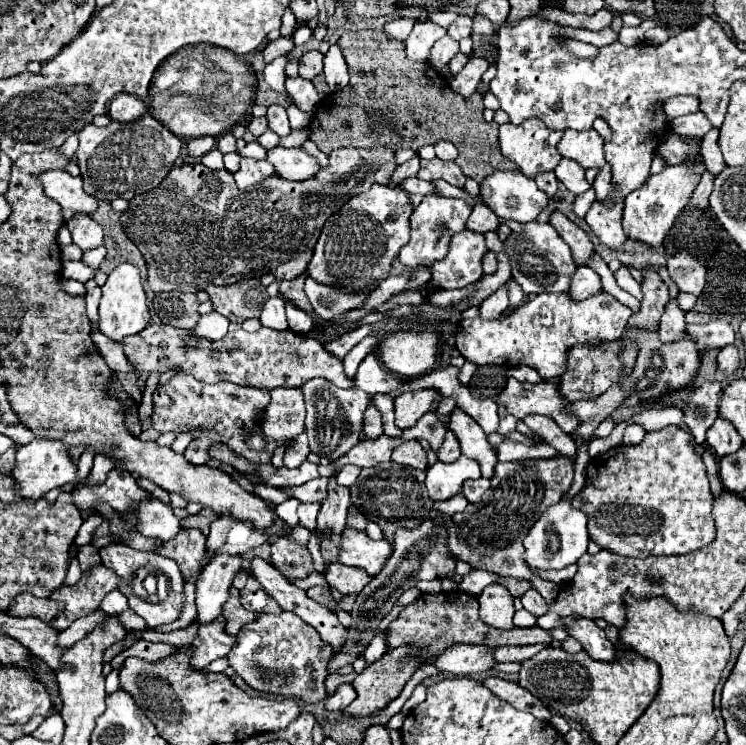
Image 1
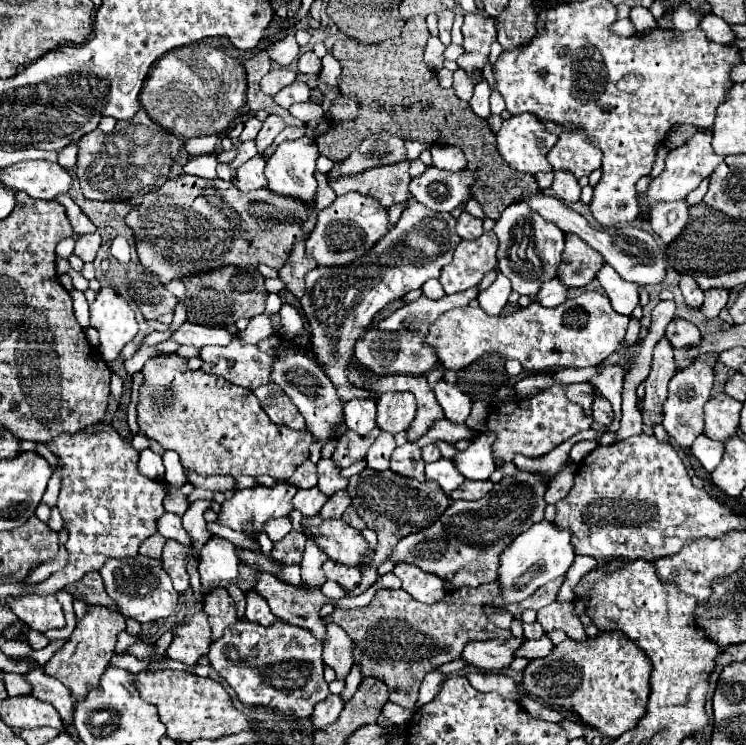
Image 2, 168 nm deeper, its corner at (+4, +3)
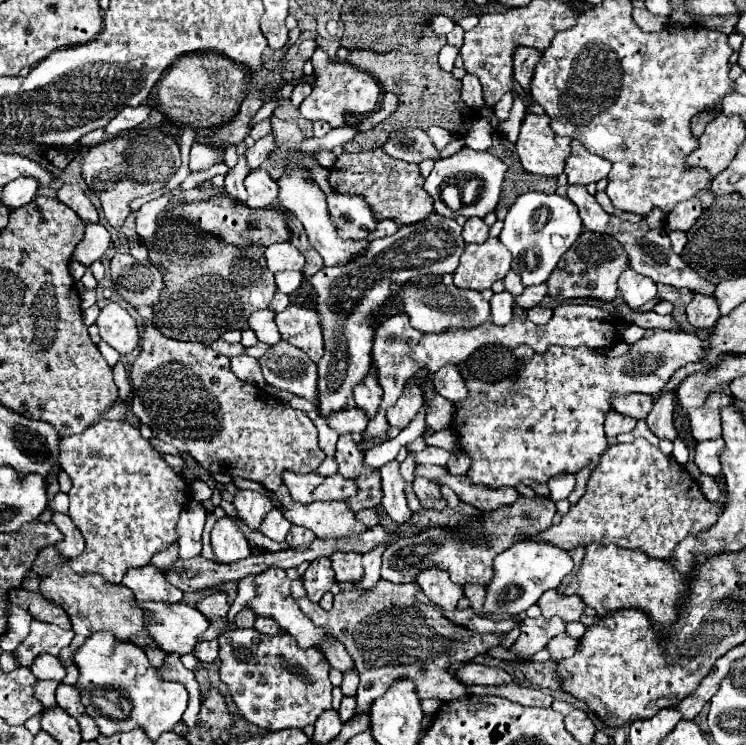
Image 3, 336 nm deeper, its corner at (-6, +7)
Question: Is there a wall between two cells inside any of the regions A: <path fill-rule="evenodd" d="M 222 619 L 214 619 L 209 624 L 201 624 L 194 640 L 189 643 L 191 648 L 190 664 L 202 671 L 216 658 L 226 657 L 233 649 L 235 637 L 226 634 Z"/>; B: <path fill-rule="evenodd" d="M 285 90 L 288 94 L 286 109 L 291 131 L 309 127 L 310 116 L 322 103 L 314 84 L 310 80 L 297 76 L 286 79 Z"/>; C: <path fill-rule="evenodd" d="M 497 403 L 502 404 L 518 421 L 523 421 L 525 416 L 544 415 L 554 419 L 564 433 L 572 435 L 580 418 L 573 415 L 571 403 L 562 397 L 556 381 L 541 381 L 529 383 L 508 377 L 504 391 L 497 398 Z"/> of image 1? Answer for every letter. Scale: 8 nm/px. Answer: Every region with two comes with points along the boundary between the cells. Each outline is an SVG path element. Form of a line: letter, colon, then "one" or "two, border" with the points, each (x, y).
A: one
B: two, border (288, 100), (299, 107), (310, 115)
C: one

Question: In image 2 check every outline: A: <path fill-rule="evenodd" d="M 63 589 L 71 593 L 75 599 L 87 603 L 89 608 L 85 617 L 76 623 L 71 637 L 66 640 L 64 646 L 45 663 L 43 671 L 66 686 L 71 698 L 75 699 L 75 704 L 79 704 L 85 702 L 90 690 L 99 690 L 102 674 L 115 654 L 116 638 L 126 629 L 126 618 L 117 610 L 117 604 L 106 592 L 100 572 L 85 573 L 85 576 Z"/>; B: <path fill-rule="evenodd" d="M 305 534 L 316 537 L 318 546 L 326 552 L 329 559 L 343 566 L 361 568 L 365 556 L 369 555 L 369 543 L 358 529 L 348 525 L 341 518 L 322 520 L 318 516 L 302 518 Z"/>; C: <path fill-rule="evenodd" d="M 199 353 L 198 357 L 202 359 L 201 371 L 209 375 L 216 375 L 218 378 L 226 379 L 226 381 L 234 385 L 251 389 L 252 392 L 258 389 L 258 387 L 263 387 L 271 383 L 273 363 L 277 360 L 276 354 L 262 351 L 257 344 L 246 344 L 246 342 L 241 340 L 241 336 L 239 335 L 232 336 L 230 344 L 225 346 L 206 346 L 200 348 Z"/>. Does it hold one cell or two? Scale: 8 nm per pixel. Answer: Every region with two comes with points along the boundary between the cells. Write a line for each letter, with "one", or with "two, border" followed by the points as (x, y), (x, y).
A: two, border (89, 606), (91, 604), (101, 605), (116, 610)
B: one
C: one

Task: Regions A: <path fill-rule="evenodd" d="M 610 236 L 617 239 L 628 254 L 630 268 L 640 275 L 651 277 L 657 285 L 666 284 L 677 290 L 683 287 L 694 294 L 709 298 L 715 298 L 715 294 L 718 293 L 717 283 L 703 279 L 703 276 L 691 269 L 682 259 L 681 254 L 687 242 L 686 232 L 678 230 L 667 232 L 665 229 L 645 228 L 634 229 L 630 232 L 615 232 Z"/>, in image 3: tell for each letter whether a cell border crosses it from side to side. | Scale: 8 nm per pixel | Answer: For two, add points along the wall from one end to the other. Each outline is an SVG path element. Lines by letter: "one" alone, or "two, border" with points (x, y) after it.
A: two, border (668, 232), (667, 236), (670, 241), (670, 247), (680, 255)

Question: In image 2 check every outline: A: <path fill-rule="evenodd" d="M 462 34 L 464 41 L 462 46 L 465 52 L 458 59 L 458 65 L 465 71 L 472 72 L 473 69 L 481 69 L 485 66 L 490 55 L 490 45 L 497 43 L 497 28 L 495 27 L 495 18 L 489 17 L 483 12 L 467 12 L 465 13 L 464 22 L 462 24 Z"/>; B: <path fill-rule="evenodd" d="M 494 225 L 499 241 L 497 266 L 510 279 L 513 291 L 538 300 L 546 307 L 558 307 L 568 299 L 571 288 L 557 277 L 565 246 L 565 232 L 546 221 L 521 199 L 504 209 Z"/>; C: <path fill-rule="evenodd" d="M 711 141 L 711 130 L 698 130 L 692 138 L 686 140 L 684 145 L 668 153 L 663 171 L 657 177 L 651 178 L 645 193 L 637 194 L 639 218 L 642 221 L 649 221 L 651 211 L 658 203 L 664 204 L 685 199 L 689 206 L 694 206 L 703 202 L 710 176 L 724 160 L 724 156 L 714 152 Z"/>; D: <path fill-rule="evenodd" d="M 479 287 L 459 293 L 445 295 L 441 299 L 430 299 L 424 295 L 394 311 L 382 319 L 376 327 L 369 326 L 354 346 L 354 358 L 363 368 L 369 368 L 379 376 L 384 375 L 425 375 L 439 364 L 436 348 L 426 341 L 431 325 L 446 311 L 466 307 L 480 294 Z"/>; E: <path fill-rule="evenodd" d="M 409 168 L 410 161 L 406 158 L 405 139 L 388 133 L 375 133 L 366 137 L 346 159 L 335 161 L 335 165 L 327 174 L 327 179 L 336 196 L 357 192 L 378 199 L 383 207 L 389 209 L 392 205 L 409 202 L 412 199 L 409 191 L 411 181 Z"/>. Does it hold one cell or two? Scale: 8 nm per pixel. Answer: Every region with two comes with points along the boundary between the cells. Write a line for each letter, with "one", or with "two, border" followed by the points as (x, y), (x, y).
A: one
B: two, border (556, 277), (545, 281), (541, 285), (540, 290), (532, 297)
C: two, border (709, 176), (706, 176), (685, 198)
D: one
E: two, border (406, 160), (384, 166), (375, 166), (355, 175), (338, 176), (330, 182)

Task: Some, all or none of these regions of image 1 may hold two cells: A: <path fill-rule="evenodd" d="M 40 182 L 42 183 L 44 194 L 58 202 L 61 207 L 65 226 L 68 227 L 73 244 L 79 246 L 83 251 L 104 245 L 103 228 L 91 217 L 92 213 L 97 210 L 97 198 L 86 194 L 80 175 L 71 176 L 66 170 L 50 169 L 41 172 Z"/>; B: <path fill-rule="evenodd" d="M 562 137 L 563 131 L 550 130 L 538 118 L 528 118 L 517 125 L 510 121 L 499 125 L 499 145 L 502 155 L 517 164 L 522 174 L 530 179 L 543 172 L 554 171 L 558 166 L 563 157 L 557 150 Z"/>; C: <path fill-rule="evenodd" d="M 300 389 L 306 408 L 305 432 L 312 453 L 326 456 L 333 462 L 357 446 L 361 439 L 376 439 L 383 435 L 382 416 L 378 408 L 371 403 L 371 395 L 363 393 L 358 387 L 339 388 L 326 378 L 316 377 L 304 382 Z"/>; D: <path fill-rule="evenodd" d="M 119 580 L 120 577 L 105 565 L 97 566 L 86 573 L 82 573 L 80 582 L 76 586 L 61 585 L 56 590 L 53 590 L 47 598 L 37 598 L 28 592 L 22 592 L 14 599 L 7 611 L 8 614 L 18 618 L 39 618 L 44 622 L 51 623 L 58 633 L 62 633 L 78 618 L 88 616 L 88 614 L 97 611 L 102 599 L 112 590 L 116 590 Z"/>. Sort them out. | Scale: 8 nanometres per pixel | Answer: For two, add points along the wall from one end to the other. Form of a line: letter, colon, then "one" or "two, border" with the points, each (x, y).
A: two, border (90, 215), (79, 212), (65, 221)
B: one
C: two, border (370, 402), (365, 407), (362, 415), (361, 431), (364, 437)
D: two, border (48, 597), (56, 599), (63, 605), (62, 610), (52, 623)

